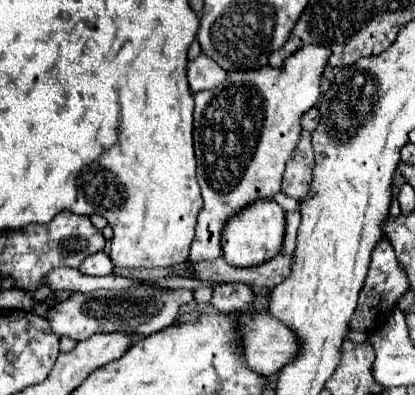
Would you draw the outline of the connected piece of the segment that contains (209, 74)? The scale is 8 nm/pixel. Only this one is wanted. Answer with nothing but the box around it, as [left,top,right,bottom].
[186,53,226,93]

